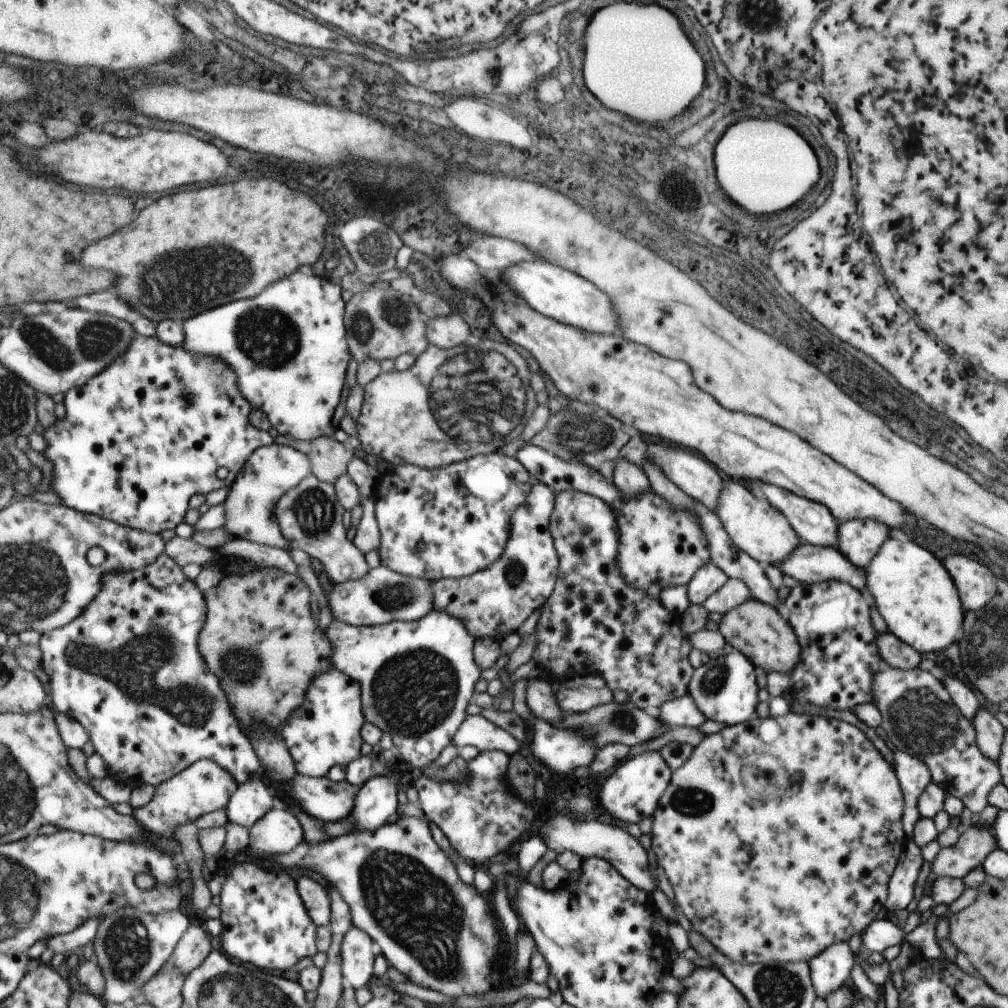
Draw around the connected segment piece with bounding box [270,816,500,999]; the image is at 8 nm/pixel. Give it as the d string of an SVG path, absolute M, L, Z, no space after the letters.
M404 817L393 824L382 825L374 832L351 832L324 844L312 846L304 842L290 854L270 855L284 869L308 868L324 876L330 886L338 886L344 898L351 903L354 925L365 930L380 946L381 954L410 982L417 986L437 991L449 999L458 996L478 995L490 990L498 980L492 970L494 954L498 948L498 934L494 918L486 906L486 900L472 888L466 886L434 842L428 822L424 817Z

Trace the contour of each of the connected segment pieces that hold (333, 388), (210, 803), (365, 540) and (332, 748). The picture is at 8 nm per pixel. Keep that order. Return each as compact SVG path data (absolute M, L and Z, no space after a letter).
M296 271L286 280L272 284L260 298L232 302L200 314L186 322L184 345L194 354L224 358L236 374L240 374L240 390L255 409L269 414L272 424L282 435L302 440L333 437L338 426L338 406L342 406L348 368L352 362L351 330L347 325L347 306L344 288L334 277L308 276Z
M202 759L183 773L157 787L155 797L146 806L136 808L134 814L150 832L168 836L170 840L170 838L175 838L174 832L179 826L196 822L201 816L216 812L216 810L226 810L239 787L236 776L230 770L220 766L216 760Z
M361 498L360 504L363 508L363 515L357 526L353 542L360 552L367 553L379 549L381 536L375 516L374 499Z
M332 668L312 682L303 708L282 726L282 734L302 775L327 777L334 766L346 768L361 755L360 726L365 717L362 709L362 687L344 671Z

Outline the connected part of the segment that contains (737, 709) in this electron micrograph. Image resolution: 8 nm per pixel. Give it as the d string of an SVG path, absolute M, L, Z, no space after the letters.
M734 649L728 654L717 654L706 664L694 668L694 676L688 684L688 693L699 704L700 711L707 716L707 720L716 720L730 727L746 722L756 712L758 686L754 666L750 661L742 651Z

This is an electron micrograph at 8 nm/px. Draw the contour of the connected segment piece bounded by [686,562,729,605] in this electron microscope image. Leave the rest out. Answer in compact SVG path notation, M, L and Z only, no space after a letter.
M714 563L704 565L692 578L692 582L688 582L686 586L688 600L692 604L703 605L712 594L716 594L728 582L728 579L726 572L722 572Z

